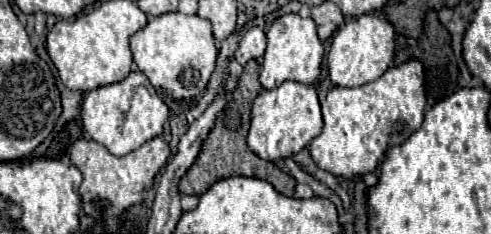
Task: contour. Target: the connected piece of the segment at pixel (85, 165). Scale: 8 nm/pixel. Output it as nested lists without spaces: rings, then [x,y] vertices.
[[[81,138],[71,148],[71,162],[81,170],[83,184],[81,184],[81,198],[83,198],[83,210],[93,218],[109,218],[119,216],[123,210],[127,210],[133,204],[139,204],[147,190],[153,186],[153,180],[157,172],[165,166],[169,160],[171,150],[169,144],[153,138],[145,142],[141,148],[133,150],[127,156],[113,156],[105,146],[97,144],[95,140]]]

